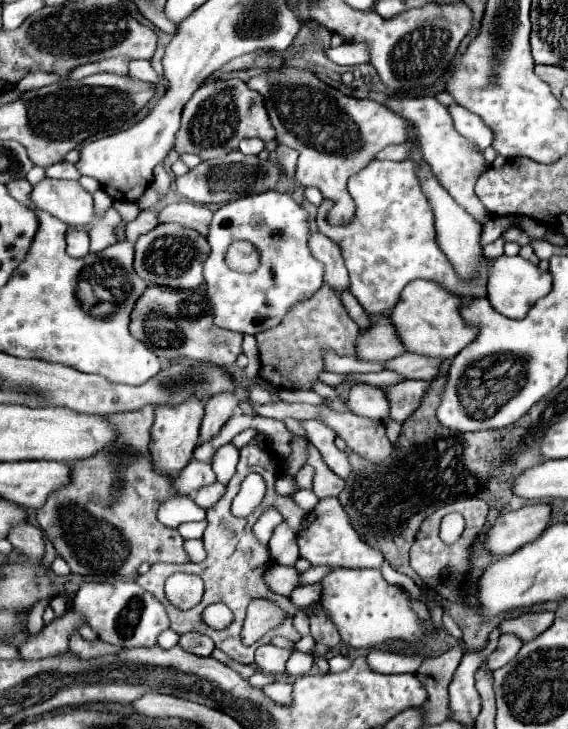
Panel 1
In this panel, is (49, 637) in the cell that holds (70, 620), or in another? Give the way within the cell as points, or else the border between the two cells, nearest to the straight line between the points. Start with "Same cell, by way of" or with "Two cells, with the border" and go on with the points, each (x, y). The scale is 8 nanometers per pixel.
Same cell, by way of (50, 630)

